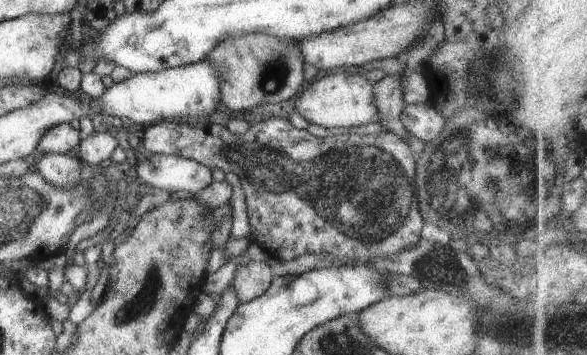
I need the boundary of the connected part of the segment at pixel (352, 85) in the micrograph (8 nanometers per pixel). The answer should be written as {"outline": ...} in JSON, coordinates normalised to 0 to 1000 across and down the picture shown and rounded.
{"outline":[[[610,197],[564,206],[547,217],[543,228],[526,231],[514,259],[503,282],[501,313],[506,313],[526,349],[566,363],[596,361],[647,341],[644,301],[637,290],[637,237]]]}

